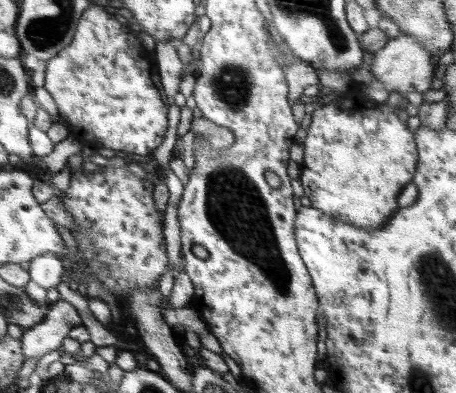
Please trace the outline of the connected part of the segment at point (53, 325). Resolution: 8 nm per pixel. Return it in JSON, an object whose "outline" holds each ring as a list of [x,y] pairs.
{"outline":[[[61,298],[51,304],[50,314],[43,324],[25,330],[22,339],[26,360],[63,349],[65,338],[84,321],[72,301]]]}

